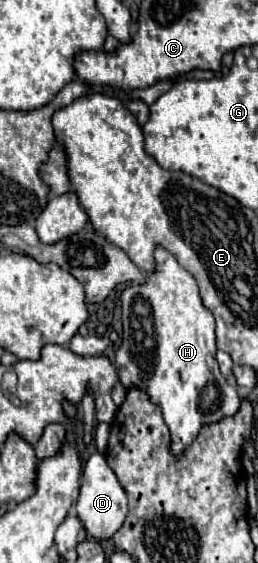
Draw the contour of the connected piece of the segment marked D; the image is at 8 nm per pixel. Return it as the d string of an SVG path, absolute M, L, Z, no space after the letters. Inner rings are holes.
M95 452L89 456L83 468L83 482L81 482L81 496L77 498L77 516L81 524L85 526L87 534L95 540L107 540L121 528L127 512L127 494L121 488L115 472L109 468L105 456L101 452Z

